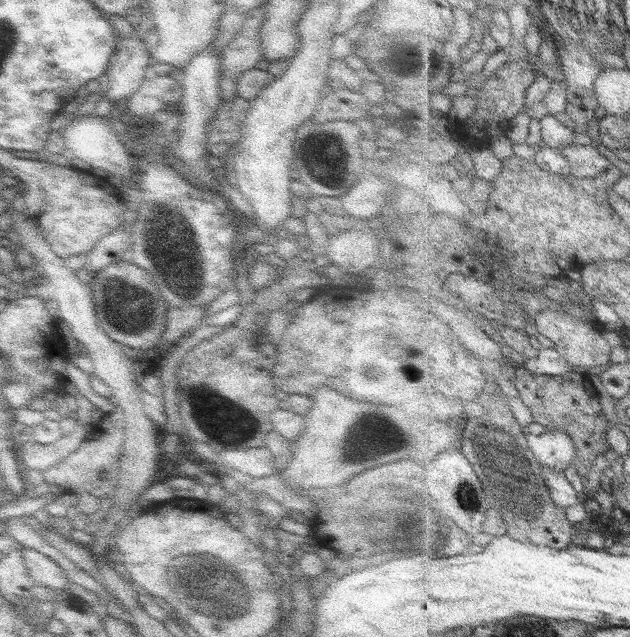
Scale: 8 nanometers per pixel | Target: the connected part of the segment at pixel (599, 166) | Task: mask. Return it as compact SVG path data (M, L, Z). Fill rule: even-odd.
M594 144L570 145L563 149L564 156L571 163L574 178L594 178L604 174L611 168L612 161L604 157L598 147Z

